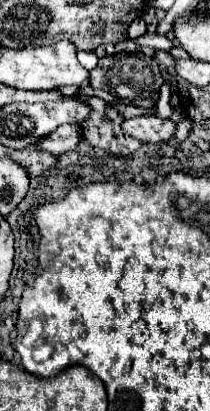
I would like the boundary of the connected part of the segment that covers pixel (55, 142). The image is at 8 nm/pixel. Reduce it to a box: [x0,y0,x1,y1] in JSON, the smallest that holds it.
[41,125,83,155]

